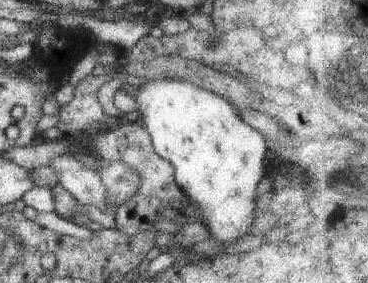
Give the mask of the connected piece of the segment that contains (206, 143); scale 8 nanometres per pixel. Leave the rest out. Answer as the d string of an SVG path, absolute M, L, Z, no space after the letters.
M154 78L137 87L132 98L136 102L136 112L140 114L138 122L150 135L154 152L172 164L176 184L187 196L190 206L200 214L199 226L206 226L209 238L222 244L233 243L247 233L254 234L251 226L257 216L254 213L255 193L258 182L265 175L262 164L266 152L265 137L250 128L225 98L189 82Z

